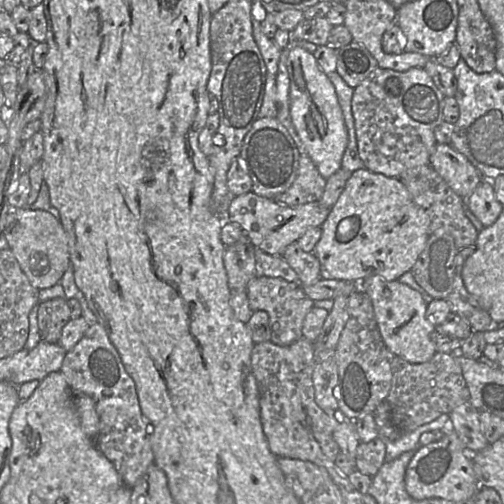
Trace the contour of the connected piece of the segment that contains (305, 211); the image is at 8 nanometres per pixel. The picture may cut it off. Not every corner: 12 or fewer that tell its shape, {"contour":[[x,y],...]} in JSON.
{"contour":[[249,192],[229,220],[256,248],[282,256],[330,211],[318,201],[289,207]]}

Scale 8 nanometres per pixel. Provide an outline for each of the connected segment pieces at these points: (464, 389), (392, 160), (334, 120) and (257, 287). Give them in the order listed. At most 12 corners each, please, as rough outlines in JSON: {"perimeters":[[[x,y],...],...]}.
{"perimeters":[[[455,354],[392,359],[386,401],[411,432],[469,402]],[[423,68],[354,88],[365,169],[431,165],[445,96]],[[314,55],[287,57],[290,114],[328,179],[342,168],[348,132],[333,83]],[[256,276],[252,311],[268,313],[271,342],[303,338],[314,307],[299,282]]]}

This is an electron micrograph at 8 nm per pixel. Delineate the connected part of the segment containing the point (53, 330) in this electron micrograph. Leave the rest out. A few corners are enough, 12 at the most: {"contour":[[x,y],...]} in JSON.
{"contour":[[65,298],[37,305],[41,339],[59,342],[70,320]]}

